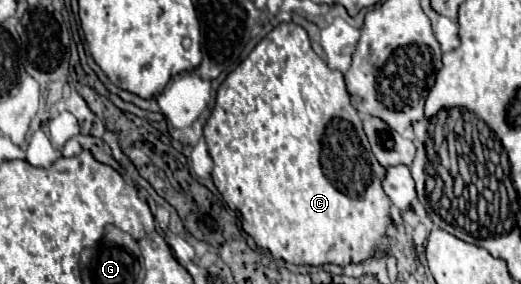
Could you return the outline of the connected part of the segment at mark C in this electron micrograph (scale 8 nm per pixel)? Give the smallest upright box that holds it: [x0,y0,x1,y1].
[204,23,390,265]

